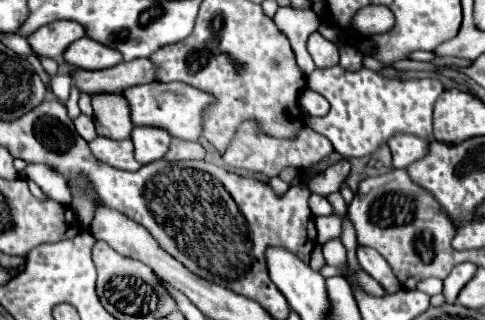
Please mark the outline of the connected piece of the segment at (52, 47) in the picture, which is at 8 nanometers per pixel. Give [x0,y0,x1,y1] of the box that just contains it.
[28,20,86,58]

